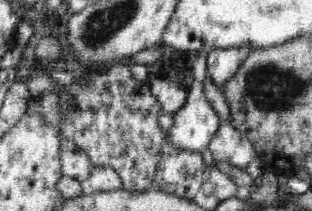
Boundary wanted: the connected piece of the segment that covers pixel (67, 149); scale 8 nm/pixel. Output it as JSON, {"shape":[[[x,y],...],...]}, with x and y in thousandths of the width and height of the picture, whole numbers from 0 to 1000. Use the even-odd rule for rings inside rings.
{"shape":[[[192,616],[183,621],[192,640],[192,763],[199,829],[218,834],[256,858],[282,848],[298,782],[292,763],[253,706],[224,654],[212,654]]]}

